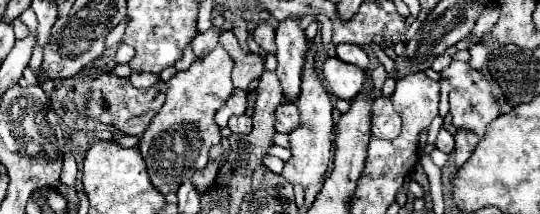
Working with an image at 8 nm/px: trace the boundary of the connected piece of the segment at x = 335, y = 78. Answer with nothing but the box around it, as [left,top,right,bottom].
[324,57,366,101]

